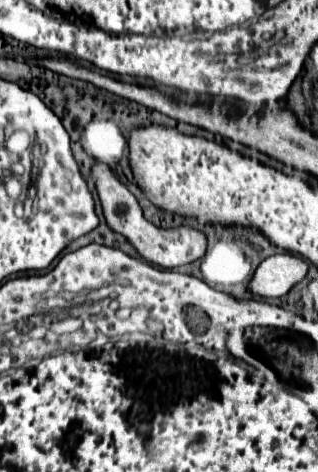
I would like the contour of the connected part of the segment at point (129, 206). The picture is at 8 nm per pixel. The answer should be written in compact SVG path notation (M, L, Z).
M95 164L91 168L93 176L95 176L95 182L97 182L97 192L99 192L99 200L103 204L103 214L105 214L105 220L107 224L123 234L135 248L137 252L147 260L147 262L153 262L161 268L175 268L175 266L183 266L183 264L189 264L193 260L199 260L205 256L205 250L207 250L207 236L195 228L189 228L189 226L177 226L177 228L169 228L169 230L163 230L163 228L157 228L153 226L145 216L143 216L143 210L137 202L137 198L127 190L127 186L123 186L115 176L113 172L109 170L109 166L105 164Z

